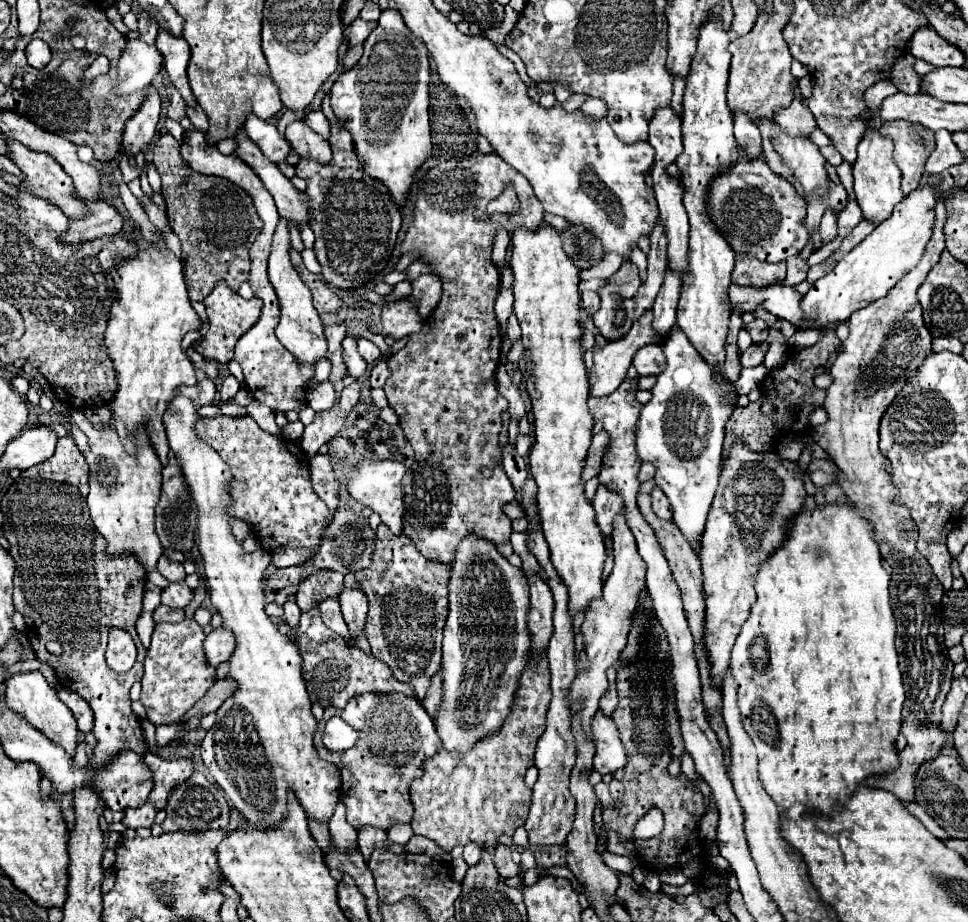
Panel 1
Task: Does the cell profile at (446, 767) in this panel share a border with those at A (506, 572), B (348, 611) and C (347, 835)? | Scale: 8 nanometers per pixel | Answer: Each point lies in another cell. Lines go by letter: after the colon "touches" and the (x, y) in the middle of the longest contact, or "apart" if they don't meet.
A: touches (504, 720)
B: apart
C: apart

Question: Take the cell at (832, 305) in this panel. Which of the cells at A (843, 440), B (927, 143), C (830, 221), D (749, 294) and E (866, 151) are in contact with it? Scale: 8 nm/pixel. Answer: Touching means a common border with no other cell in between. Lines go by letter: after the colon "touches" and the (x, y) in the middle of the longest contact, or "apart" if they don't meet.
A: touches (910, 270)
B: touches (913, 189)
C: apart
D: touches (802, 310)
E: touches (893, 209)

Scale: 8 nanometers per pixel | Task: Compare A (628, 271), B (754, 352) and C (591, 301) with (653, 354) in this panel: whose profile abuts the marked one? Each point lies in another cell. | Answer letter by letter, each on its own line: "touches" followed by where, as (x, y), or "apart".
A: apart
B: apart
C: apart

